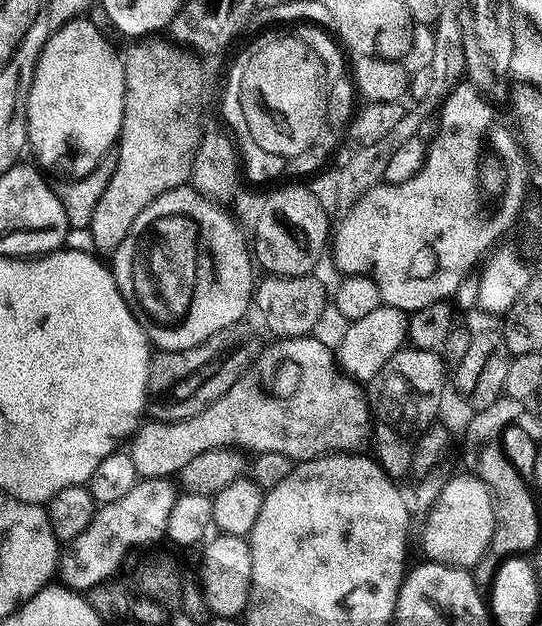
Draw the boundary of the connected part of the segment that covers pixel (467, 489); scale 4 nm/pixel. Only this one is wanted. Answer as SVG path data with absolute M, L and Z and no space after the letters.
M461 473L445 482L438 501L422 525L424 551L434 563L445 563L451 567L475 568L476 562L488 551L494 533L494 505L490 489L476 475Z

